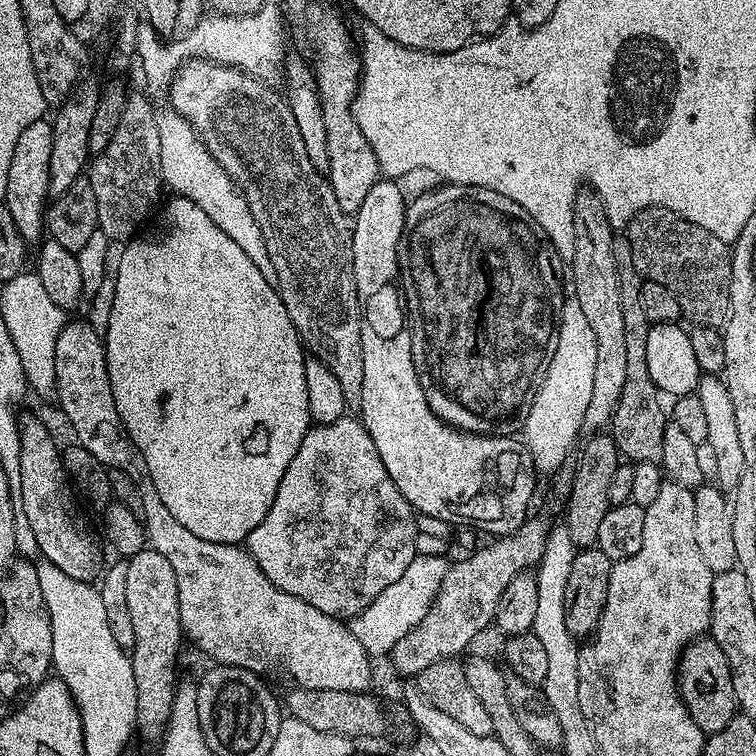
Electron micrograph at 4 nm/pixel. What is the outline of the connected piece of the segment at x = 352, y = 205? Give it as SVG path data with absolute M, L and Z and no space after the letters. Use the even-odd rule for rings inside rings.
M329 95L320 101L320 105L326 122L326 150L328 151L326 179L328 185L334 190L334 196L338 200L342 213L355 214L365 201L370 188L381 179L378 158L370 148L370 142L366 142L366 134L358 130L358 122L352 113L352 103L341 99L334 104L333 97ZM348 132L350 141L348 141Z

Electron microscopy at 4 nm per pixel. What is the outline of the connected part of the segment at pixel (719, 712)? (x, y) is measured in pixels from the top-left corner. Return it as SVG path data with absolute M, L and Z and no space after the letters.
M697 639L680 653L676 678L686 708L692 712L694 722L700 724L705 734L722 730L722 726L726 726L726 722L730 722L730 718L737 715L734 678L722 647L714 639Z

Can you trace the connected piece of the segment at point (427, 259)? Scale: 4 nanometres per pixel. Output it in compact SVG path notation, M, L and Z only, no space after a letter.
M464 187L462 194L454 202L436 204L429 216L424 216L416 225L409 227L400 240L397 250L399 264L398 280L402 285L402 295L407 310L414 317L414 338L412 339L412 360L414 370L420 379L426 401L434 414L448 425L464 432L475 432L478 435L512 436L519 420L523 419L525 410L534 402L537 390L547 373L547 366L555 358L557 345L561 343L560 315L564 312L564 284L560 281L562 261L556 253L545 230L531 216L524 216L524 209L515 202L508 204L506 195L492 196L492 192L476 192L473 188Z

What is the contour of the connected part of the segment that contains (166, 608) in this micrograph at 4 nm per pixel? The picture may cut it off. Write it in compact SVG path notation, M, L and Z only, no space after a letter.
M153 548L137 549L128 560L132 563L128 574L127 605L133 626L130 655L134 684L139 690L149 693L164 691L165 694L171 694L178 683L176 659L180 656L180 640L182 644L178 578L174 578L174 569L168 568L170 562Z

